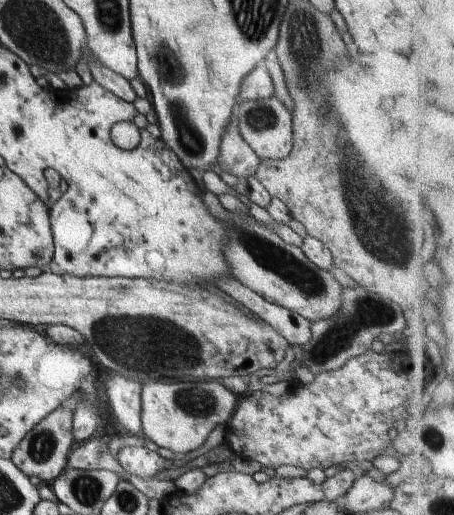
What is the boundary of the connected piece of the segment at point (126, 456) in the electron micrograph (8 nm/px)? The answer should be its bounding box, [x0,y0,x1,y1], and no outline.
[117,446,172,478]

